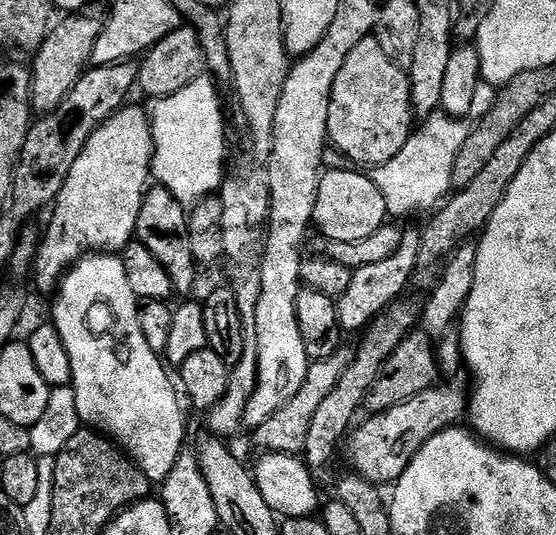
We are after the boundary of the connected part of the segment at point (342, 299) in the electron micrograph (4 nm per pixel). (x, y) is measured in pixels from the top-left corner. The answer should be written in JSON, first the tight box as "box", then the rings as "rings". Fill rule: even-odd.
{"box":[337,231,419,334],"rings":[[[404,231],[401,244],[391,257],[383,262],[361,266],[360,269],[352,271],[349,290],[345,290],[337,300],[339,325],[343,327],[344,333],[351,334],[359,331],[362,333],[378,316],[386,312],[390,304],[396,303],[402,297],[399,295],[406,290],[411,275],[413,277],[416,275],[419,266],[419,238],[418,231]]]}

